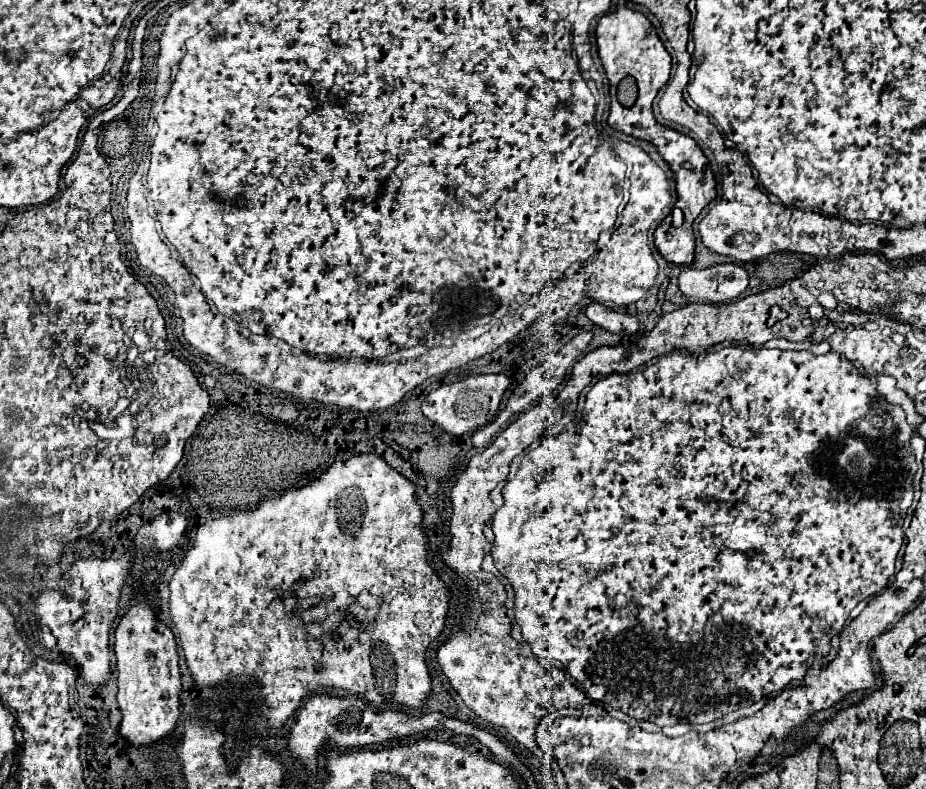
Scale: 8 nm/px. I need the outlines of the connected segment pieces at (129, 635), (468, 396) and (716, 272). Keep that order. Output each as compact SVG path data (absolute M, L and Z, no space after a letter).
M135 599L129 605L129 611L121 617L119 627L115 631L115 655L117 655L117 671L119 671L119 709L123 713L121 721L121 735L127 739L131 747L147 747L151 743L157 743L165 737L169 737L175 727L177 719L181 715L179 709L179 695L181 695L181 673L179 673L179 657L177 657L177 643L169 627L165 627L151 607L143 599Z
M497 373L497 375L471 375L463 381L443 385L443 387L431 391L425 397L421 410L429 421L443 427L449 435L461 437L465 433L473 433L473 431L485 427L497 415L501 399L503 399L505 391L509 389L509 385L511 385L509 377L505 377L501 373Z
M735 263L713 265L707 269L687 269L679 275L681 293L707 303L727 303L737 299L747 285L747 271Z

